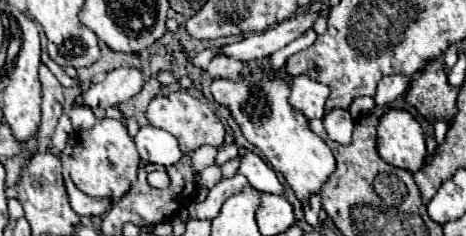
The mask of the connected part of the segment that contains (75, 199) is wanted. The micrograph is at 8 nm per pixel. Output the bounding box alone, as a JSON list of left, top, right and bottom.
[64,177,110,217]

